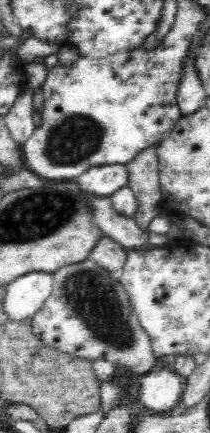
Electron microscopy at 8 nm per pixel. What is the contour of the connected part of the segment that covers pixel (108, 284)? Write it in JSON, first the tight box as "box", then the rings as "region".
{"box":[31,257,161,378],"region":[[[90,257],[53,273],[51,296],[31,318],[32,333],[47,346],[72,357],[108,360],[129,372],[131,378],[141,378],[161,360],[153,355],[150,338],[139,324],[128,294],[117,275],[99,266]]]}

